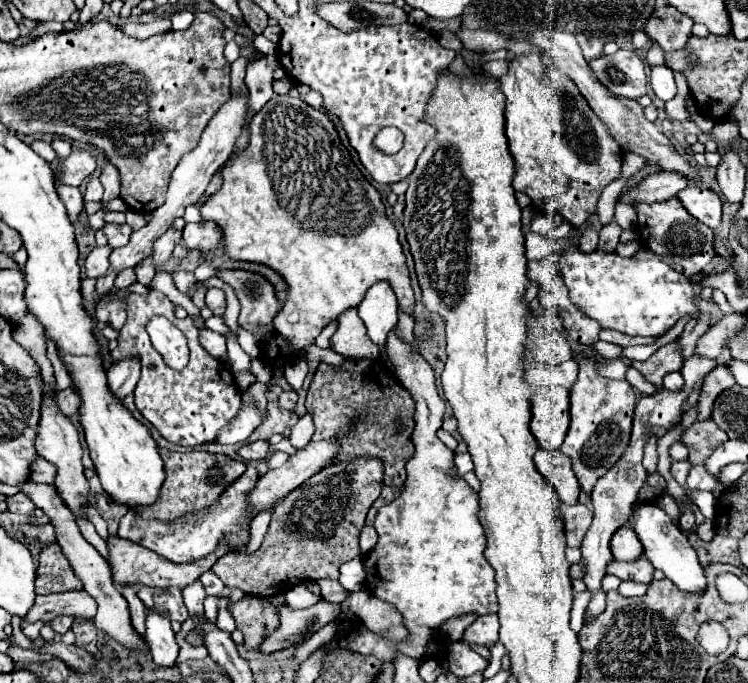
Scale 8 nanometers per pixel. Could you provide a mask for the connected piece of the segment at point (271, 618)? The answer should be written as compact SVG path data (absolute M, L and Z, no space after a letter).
M245 596L241 602L231 604L229 612L233 614L237 628L243 632L245 648L249 652L257 652L263 634L277 628L277 612L269 608L265 598Z

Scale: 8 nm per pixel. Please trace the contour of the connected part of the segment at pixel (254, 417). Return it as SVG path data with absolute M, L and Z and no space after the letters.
M243 406L243 410L225 428L219 430L215 442L217 444L245 442L263 420L265 420L265 412L257 410L255 406Z

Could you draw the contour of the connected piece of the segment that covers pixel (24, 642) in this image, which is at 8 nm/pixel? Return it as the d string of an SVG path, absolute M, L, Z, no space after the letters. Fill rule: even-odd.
M12 616L13 633L10 636L12 644L22 647L24 649L34 649L35 645L33 641L29 640L21 631L20 628L21 618L18 616Z

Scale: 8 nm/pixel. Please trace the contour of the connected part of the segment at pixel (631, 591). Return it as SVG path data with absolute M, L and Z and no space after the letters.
M621 582L621 586L617 588L617 592L625 598L633 598L633 596L643 596L647 592L647 586L643 584L633 584L633 582Z

